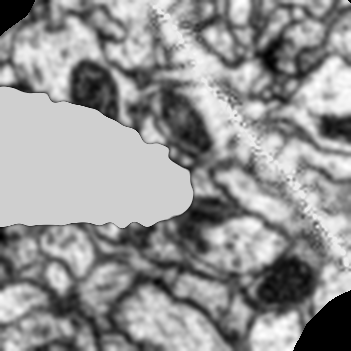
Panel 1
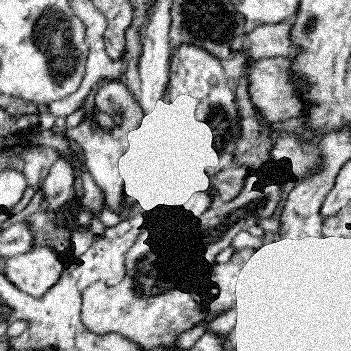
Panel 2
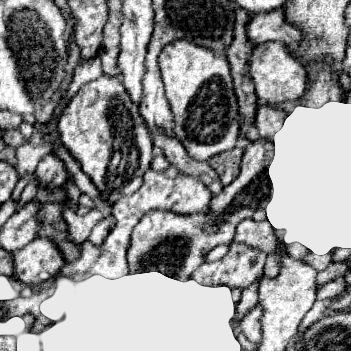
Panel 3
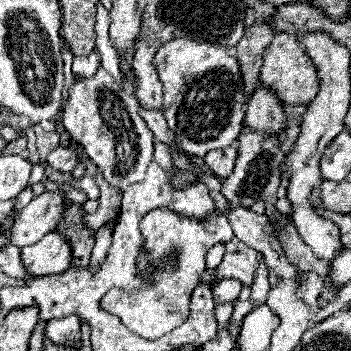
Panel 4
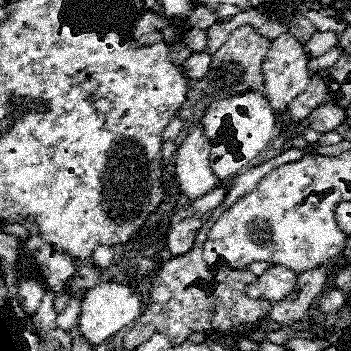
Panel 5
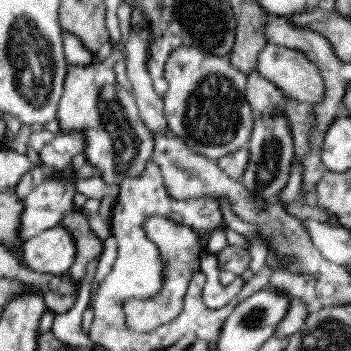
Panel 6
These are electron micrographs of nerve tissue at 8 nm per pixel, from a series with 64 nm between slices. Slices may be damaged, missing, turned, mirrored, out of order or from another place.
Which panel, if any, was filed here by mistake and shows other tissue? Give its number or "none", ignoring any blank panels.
5

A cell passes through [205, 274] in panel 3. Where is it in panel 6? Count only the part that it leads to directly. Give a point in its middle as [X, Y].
[234, 260]

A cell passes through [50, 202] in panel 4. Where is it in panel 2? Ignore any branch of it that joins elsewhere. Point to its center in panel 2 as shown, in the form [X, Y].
[15, 241]

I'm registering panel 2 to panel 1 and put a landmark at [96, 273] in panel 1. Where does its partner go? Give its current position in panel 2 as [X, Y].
[312, 182]

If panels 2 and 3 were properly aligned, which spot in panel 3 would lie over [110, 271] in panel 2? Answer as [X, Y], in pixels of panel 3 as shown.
[110, 269]

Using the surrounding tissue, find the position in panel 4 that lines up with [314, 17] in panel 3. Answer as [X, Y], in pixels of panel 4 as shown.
[324, 8]

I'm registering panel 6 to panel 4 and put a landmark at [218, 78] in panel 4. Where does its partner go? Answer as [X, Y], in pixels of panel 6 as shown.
[218, 83]

